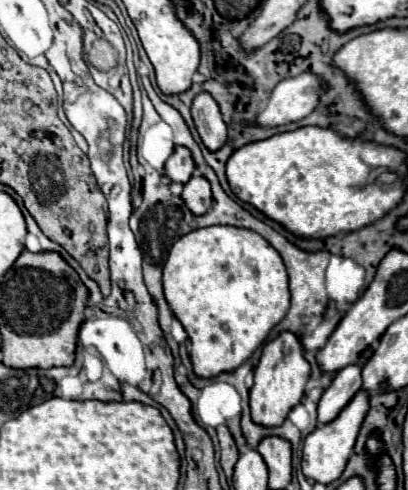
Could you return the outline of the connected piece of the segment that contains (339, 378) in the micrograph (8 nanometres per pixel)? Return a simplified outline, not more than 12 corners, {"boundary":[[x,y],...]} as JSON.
{"boundary":[[359,364],[335,374],[317,408],[319,424],[335,420],[341,408],[361,390]]}

